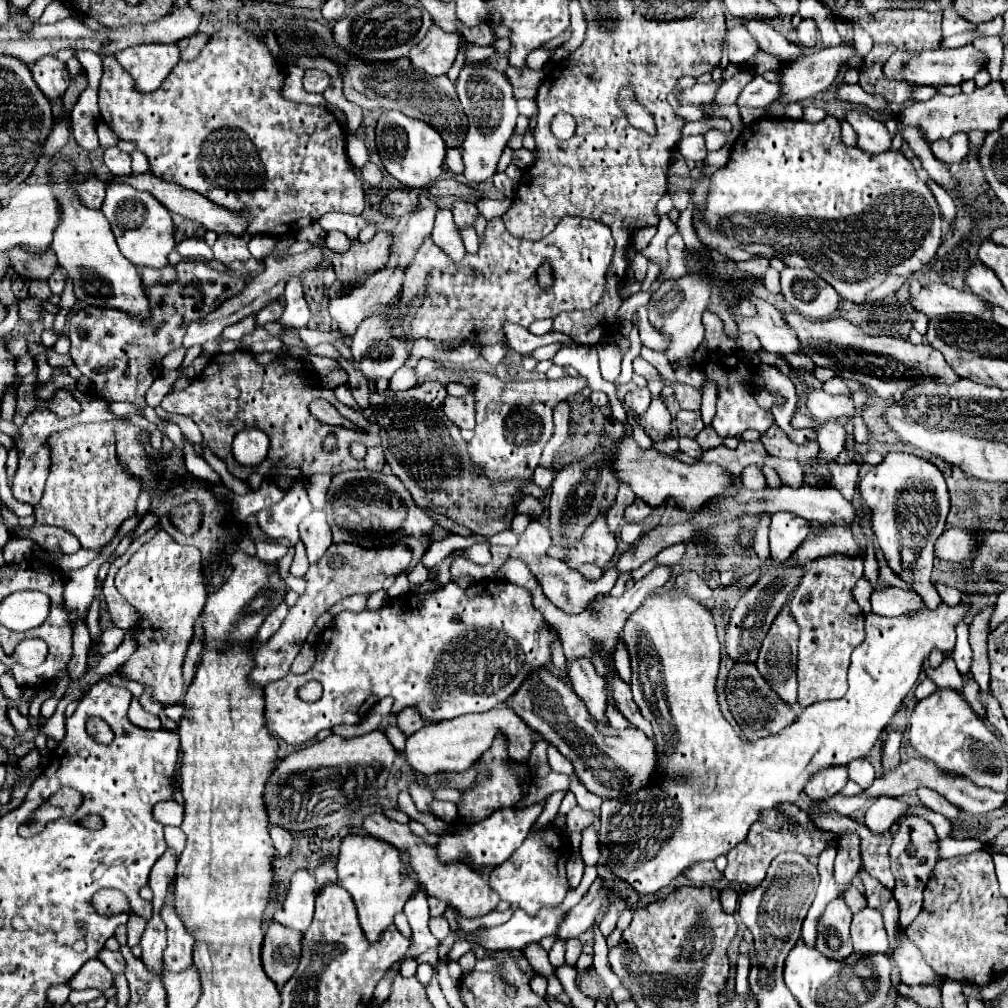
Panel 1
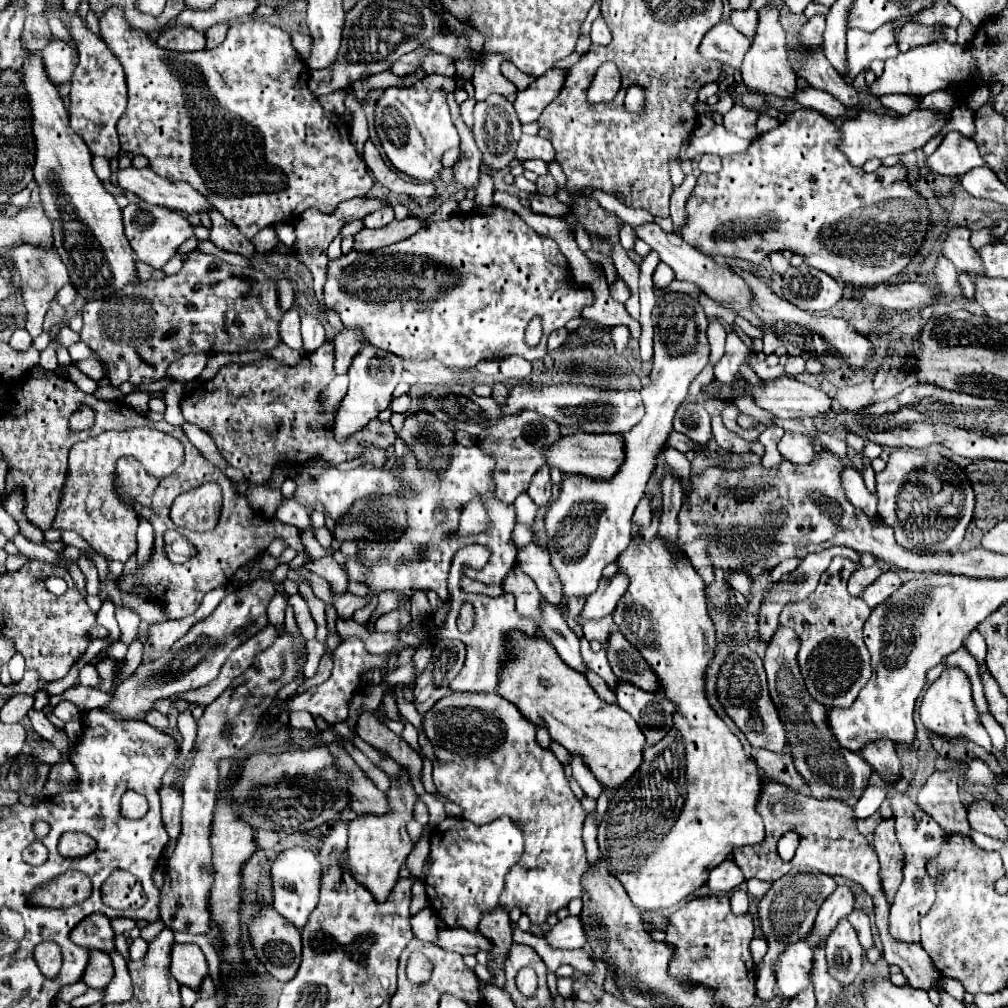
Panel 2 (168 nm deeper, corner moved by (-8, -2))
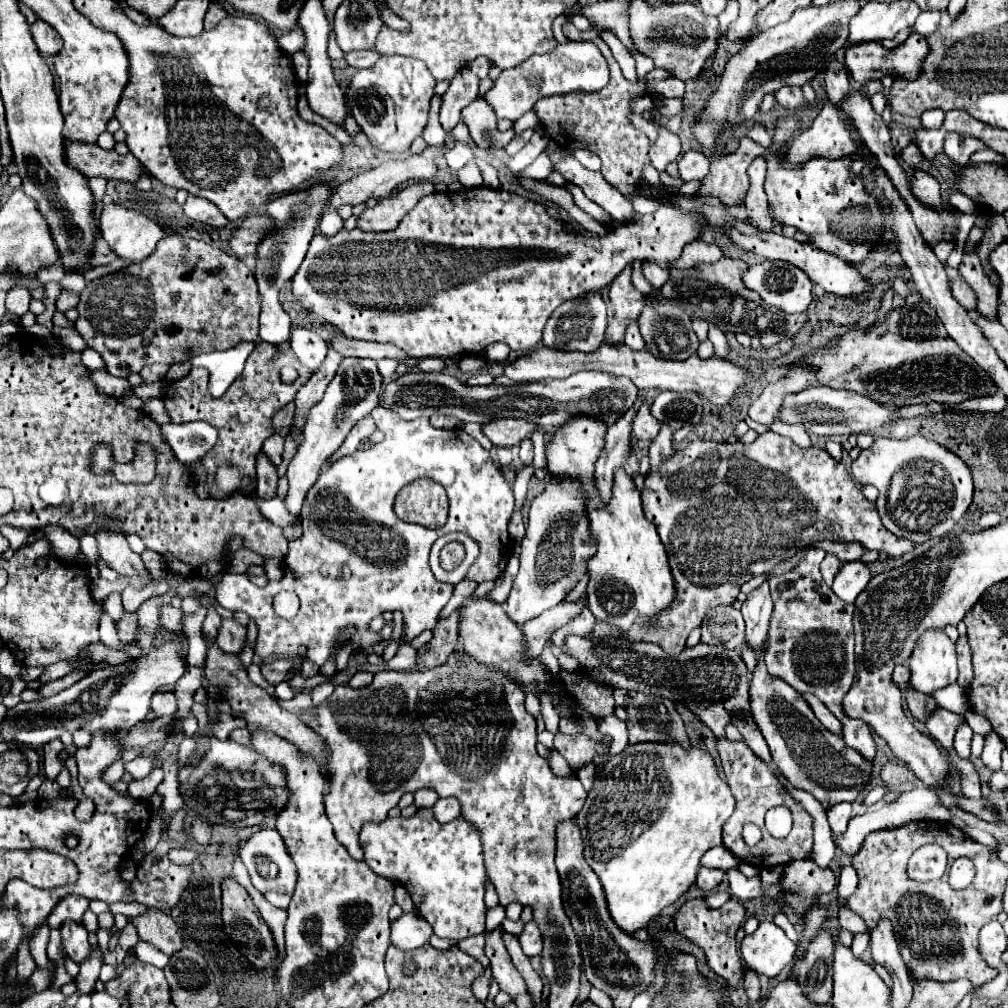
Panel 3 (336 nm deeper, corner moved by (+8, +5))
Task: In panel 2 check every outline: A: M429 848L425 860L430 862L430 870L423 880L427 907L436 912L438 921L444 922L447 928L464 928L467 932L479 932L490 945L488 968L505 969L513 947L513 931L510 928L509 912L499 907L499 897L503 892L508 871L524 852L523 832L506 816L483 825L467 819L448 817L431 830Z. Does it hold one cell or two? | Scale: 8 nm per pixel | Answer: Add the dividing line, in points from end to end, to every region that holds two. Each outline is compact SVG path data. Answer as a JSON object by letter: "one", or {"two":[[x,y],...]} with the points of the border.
{"A":{"two":[[499,907],[493,912],[486,914],[479,921],[479,931]]}}

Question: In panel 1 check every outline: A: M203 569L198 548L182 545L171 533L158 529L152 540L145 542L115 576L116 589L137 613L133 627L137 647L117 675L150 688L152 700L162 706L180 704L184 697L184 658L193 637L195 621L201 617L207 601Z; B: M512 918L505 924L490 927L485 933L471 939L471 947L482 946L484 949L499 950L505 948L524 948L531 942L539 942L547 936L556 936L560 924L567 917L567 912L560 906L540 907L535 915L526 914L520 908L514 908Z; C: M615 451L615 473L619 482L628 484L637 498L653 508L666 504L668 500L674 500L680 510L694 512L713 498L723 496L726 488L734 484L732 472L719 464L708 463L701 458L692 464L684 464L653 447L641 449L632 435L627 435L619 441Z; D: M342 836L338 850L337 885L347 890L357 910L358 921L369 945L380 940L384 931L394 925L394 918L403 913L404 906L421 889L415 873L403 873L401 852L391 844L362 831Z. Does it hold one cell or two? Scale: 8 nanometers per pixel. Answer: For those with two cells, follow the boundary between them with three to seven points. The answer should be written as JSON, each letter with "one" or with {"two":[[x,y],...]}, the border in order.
{"A":"one","B":"one","C":"one","D":"one"}

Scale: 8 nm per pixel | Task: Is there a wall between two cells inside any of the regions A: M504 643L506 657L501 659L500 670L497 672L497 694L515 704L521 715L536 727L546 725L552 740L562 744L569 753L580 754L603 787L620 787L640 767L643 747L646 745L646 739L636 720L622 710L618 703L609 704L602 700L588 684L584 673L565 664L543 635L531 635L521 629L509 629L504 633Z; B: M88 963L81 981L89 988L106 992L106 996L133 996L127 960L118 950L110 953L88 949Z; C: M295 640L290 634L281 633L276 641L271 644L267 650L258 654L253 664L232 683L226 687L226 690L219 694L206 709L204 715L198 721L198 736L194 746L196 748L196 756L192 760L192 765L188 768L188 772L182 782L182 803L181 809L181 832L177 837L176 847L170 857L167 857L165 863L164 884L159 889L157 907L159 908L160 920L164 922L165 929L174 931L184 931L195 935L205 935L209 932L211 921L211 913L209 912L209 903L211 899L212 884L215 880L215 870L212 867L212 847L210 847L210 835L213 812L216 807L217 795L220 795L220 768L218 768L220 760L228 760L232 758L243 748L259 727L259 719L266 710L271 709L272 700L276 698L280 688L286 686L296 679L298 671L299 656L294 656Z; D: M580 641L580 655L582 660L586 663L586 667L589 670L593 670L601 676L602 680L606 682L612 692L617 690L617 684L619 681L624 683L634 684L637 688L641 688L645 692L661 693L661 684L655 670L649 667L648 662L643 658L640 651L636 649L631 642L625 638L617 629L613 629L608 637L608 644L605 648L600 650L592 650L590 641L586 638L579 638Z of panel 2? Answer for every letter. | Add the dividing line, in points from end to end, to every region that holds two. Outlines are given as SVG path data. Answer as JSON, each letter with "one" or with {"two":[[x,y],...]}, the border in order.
{"A":"one","B":{"two":[[108,953],[114,970],[113,976],[107,983],[105,990]]},"C":"one","D":{"two":[[606,649],[608,666],[618,681]]}}

